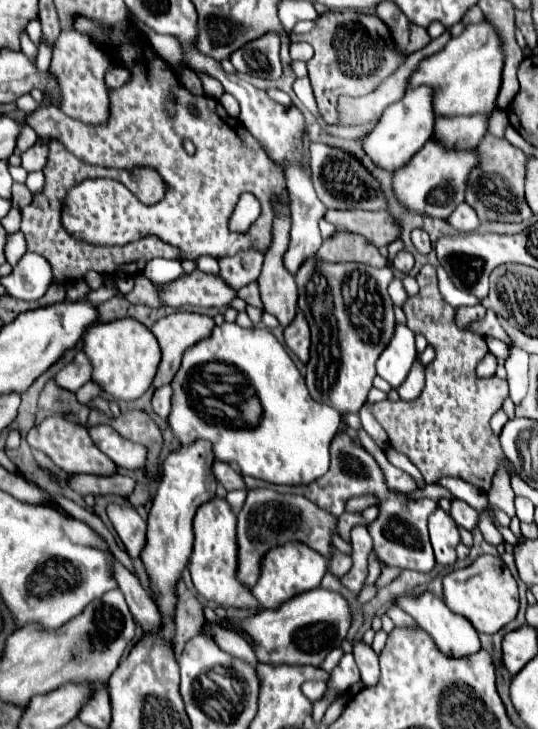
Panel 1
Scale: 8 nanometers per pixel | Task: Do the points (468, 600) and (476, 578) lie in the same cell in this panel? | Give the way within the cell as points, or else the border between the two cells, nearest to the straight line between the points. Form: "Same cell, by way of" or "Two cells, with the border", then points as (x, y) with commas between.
Same cell, by way of (472, 591)

